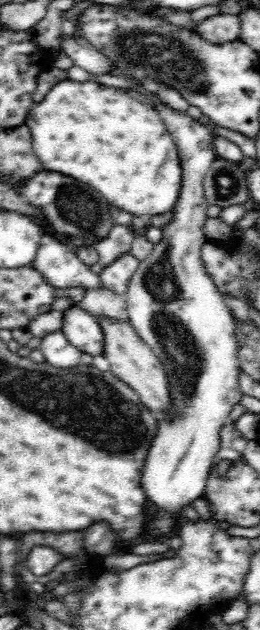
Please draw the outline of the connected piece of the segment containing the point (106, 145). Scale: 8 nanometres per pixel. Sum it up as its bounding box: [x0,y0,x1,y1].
[24,81,182,215]

